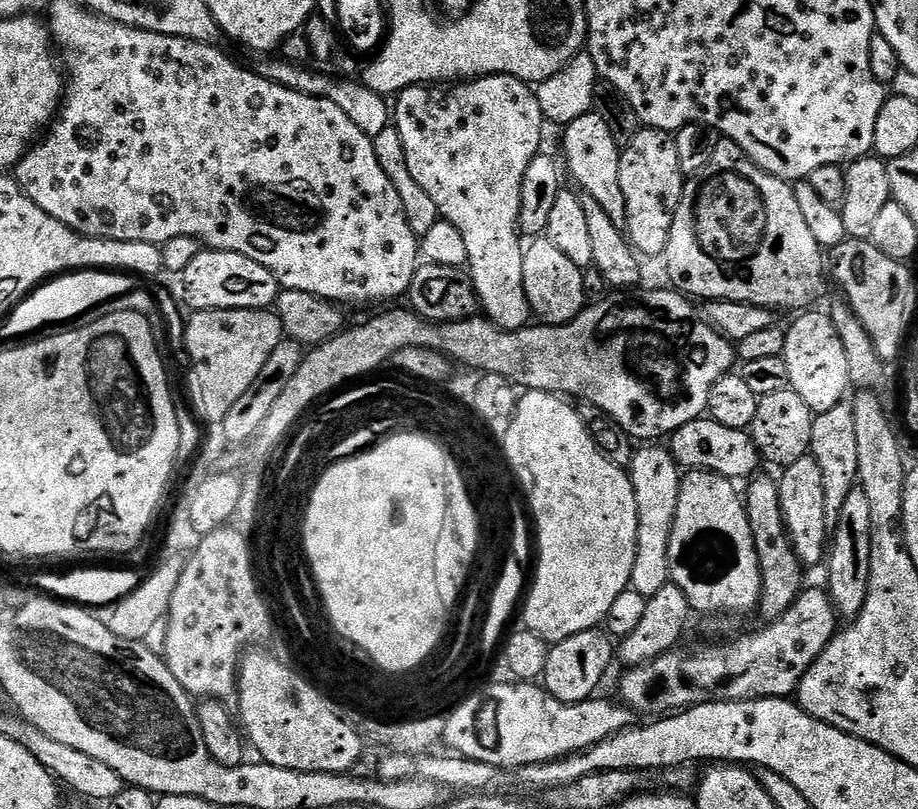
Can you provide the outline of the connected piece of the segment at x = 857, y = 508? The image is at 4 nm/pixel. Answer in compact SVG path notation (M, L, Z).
M853 486L842 502L836 527L830 532L830 547L826 552L828 584L826 591L841 617L855 618L866 600L870 576L870 505L859 486Z

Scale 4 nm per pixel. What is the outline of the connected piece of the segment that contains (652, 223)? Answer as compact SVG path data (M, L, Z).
M641 127L620 154L622 194L626 194L626 235L628 243L641 257L663 257L670 242L670 230L674 226L674 214L678 202L682 202L682 190L686 173L678 158L676 137L671 132L657 128Z

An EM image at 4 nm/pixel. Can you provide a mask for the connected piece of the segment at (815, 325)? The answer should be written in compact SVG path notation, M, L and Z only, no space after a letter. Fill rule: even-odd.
M805 311L792 325L786 328L786 346L784 347L784 361L786 362L786 370L790 370L789 388L798 394L798 398L802 398L802 402L806 402L806 406L810 406L813 414L817 412L825 412L833 406L838 406L845 399L844 396L850 391L848 379L850 378L850 369L846 362L846 346L842 346L842 338L838 338L838 330L834 330L834 322L831 315L820 312Z

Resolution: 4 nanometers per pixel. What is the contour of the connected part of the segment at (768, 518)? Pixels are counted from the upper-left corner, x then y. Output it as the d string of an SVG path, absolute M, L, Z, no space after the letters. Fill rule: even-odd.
M756 478L747 485L748 493L743 493L744 509L750 522L752 538L756 543L756 554L760 563L760 602L758 612L765 617L765 621L777 620L786 614L786 610L796 601L802 591L800 571L802 565L792 543L782 518L780 505L780 486L775 479L760 480Z

